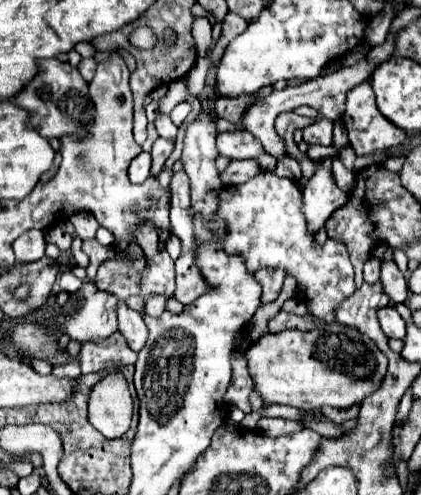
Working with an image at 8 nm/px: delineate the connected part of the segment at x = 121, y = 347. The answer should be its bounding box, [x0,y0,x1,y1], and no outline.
[80,331,136,375]

